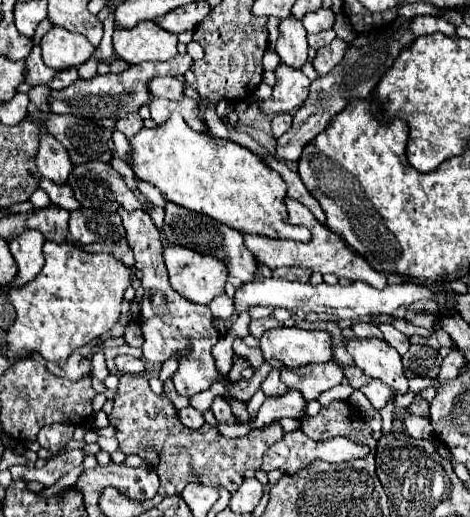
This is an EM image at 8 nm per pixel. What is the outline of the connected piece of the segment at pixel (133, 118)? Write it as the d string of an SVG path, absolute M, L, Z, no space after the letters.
M135 113L135 115L127 115L125 119L119 119L117 129L123 131L127 137L133 137L139 129L143 129L143 121L141 121L139 113Z

